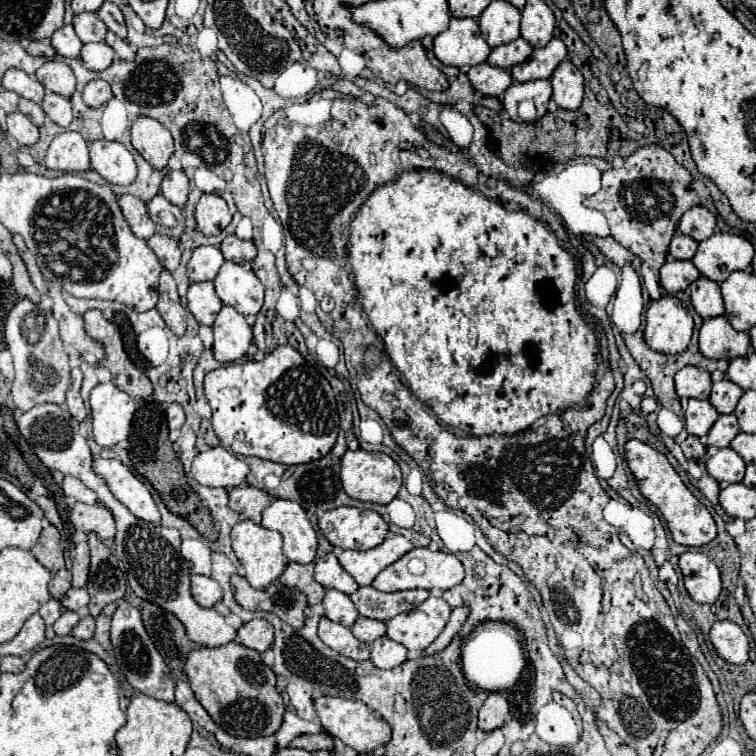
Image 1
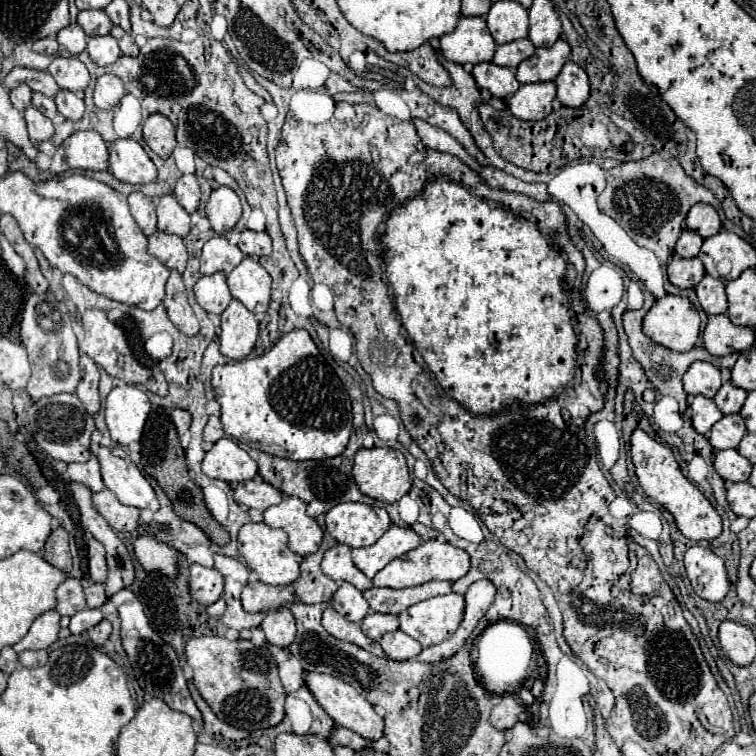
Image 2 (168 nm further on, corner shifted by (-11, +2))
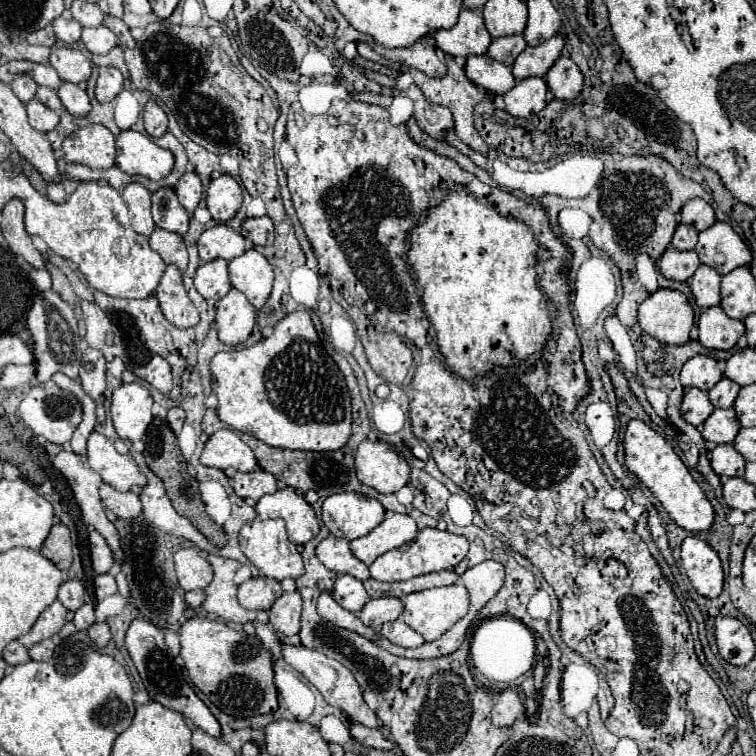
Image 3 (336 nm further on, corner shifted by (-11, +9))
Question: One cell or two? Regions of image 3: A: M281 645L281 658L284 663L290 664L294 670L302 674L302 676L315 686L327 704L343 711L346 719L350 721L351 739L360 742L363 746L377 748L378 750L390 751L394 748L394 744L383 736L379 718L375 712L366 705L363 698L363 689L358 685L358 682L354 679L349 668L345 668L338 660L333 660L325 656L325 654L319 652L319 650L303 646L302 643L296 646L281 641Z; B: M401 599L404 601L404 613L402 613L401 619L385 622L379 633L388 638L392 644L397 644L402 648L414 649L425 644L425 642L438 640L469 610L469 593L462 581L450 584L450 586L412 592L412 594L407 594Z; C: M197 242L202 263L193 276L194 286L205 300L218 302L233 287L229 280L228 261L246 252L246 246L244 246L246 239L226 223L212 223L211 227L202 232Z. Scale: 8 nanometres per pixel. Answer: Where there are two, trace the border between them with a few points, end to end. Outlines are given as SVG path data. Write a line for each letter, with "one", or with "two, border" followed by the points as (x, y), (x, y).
A: two, border (350, 723), (357, 722), (367, 727), (380, 727)
B: two, border (400, 619), (416, 631), (425, 641)
C: two, border (227, 261), (223, 257), (216, 257), (202, 262)

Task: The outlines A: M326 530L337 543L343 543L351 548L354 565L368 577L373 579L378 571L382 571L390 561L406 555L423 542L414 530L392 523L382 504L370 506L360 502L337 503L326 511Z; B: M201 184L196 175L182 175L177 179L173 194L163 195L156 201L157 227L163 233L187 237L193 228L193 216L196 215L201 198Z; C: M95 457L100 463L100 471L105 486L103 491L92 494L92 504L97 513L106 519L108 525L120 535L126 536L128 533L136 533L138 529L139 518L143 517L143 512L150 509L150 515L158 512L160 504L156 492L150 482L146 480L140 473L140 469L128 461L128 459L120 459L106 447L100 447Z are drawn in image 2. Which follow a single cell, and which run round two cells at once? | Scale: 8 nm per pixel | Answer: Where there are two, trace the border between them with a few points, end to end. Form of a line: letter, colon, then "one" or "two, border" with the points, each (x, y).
A: two, border (392, 523), (372, 544), (351, 548)
B: two, border (173, 194), (175, 199), (192, 216)
C: two, border (105, 488), (122, 503), (136, 506), (143, 511)

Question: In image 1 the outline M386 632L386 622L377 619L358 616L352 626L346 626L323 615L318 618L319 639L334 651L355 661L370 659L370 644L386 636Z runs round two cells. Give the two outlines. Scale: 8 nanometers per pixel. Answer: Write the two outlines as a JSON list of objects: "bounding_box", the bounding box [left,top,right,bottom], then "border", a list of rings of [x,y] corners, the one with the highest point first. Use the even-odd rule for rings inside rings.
[{"bounding_box":[317,615,370,661],"border":[[[322,615],[318,618],[317,633],[325,645],[345,657],[355,661],[370,659],[370,645],[356,639],[350,626],[335,623]]]},{"bounding_box":[350,616,387,645],"border":[[[358,616],[358,619],[350,626],[350,629],[356,639],[370,645],[373,644],[373,641],[379,639],[379,637],[386,636],[387,624],[377,619]]]}]

